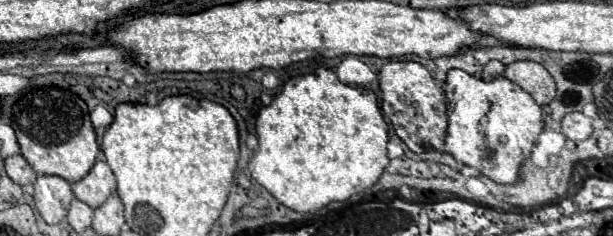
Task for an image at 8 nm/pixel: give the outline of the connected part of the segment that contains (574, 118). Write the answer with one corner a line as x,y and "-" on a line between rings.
582,110
568,114
562,120
562,132
570,138
570,140
586,140
592,134
592,118
584,116

